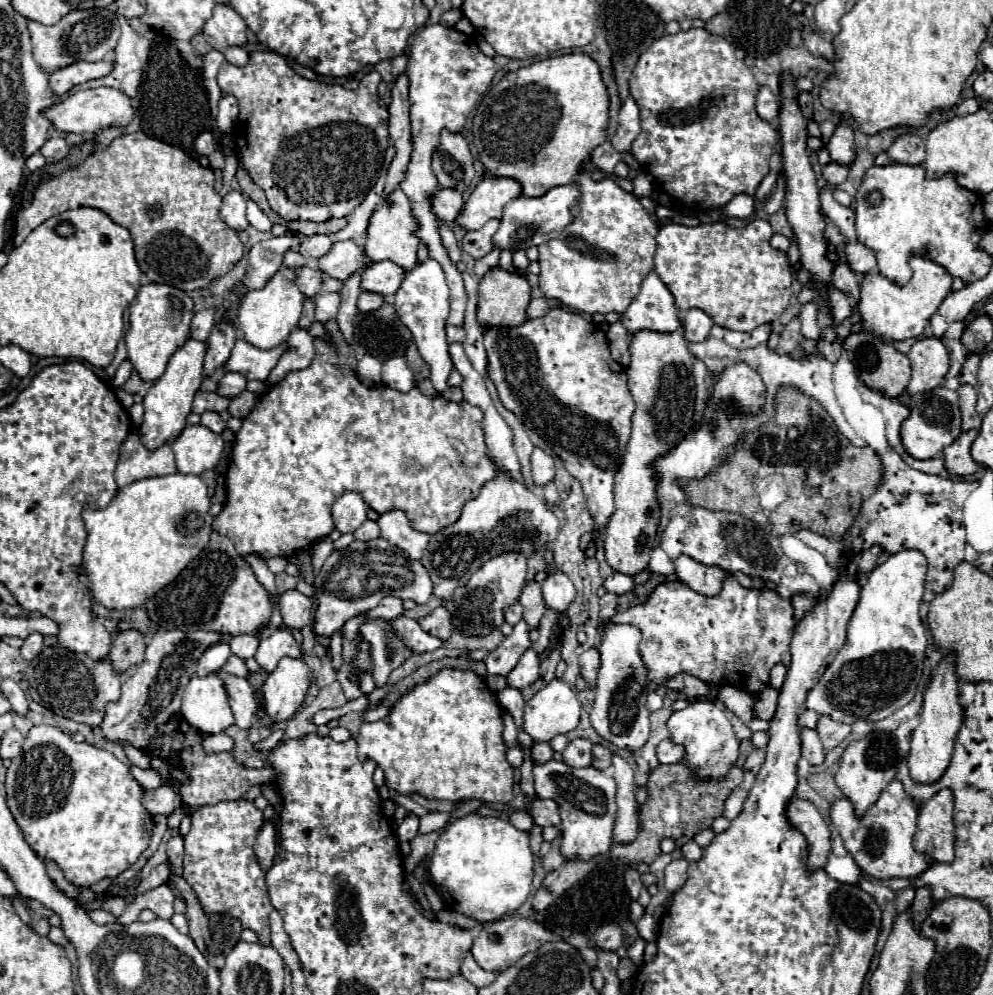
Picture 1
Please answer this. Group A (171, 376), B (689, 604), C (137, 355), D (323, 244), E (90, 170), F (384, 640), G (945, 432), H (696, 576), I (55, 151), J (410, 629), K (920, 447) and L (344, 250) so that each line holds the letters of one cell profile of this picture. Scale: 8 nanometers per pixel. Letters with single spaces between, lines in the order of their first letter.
A
B
C
D
E
F
G K
H
I
J
L

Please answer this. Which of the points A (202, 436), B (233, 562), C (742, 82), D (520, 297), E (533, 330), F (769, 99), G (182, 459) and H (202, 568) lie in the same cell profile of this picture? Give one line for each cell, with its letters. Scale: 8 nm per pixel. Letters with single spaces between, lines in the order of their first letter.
A G
B H
C
D
E
F

